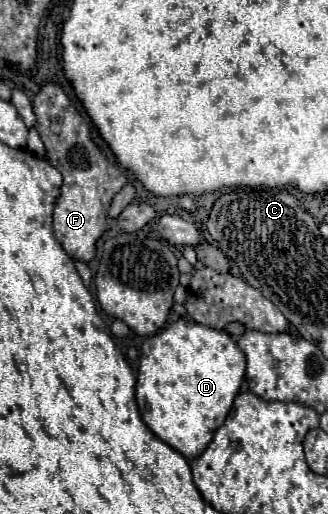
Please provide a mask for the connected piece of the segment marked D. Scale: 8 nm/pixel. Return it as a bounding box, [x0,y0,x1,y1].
[136,320,246,458]

